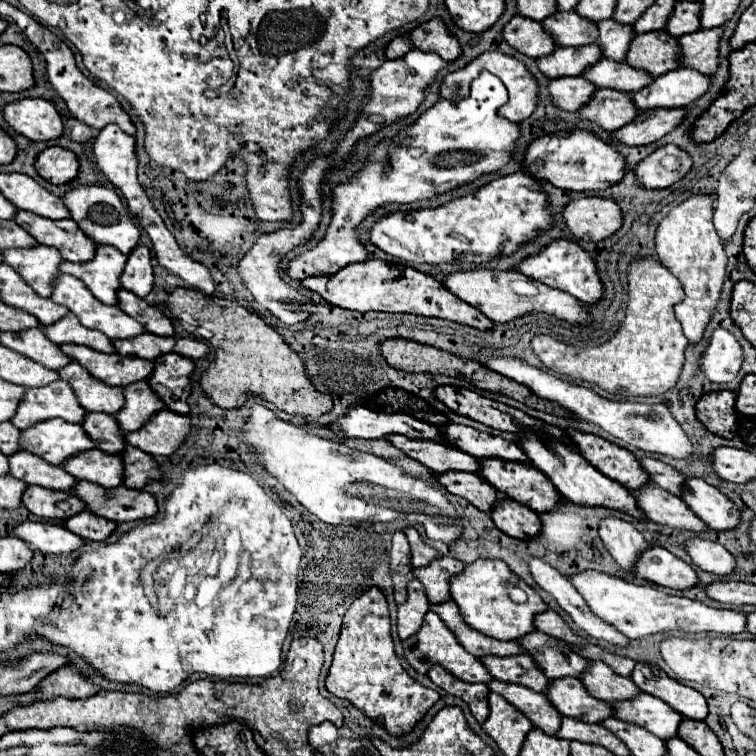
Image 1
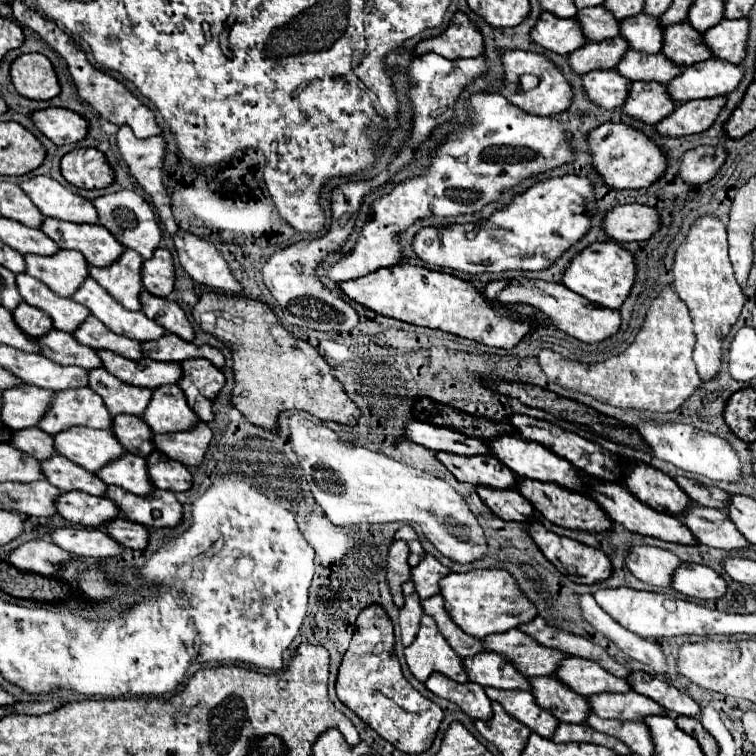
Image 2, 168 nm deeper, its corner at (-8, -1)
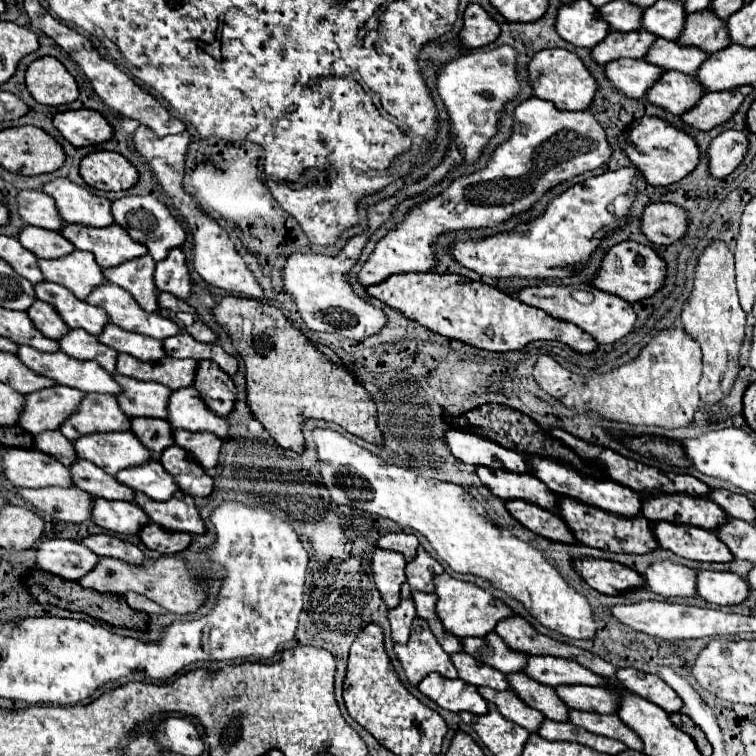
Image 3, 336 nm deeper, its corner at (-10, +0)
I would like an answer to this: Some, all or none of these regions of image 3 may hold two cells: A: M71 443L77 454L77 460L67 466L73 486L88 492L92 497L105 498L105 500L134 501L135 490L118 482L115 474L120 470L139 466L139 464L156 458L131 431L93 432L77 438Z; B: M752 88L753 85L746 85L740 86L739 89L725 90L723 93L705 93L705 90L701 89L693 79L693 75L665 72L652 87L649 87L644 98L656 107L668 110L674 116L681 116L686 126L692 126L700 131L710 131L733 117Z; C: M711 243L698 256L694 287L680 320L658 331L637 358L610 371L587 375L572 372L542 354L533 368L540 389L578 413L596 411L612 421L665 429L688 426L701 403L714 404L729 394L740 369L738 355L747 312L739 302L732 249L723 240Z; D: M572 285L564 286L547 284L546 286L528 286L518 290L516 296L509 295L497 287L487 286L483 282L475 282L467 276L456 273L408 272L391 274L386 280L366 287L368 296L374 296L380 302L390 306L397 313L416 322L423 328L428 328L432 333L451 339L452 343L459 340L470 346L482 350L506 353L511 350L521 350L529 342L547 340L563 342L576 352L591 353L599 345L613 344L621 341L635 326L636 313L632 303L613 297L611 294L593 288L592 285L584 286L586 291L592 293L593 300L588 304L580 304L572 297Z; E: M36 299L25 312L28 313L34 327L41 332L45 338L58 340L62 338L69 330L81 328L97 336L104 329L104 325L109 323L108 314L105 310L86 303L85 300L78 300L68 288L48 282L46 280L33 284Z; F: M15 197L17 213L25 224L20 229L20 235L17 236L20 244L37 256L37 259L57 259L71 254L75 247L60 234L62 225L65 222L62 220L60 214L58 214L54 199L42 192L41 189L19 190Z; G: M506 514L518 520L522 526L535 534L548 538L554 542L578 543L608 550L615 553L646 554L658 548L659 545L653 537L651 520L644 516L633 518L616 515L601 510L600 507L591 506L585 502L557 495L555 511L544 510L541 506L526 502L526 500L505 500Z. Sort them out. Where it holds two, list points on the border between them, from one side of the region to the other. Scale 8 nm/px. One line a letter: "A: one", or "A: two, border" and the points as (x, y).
A: two, border (77, 459), (87, 459), (95, 463), (105, 473), (114, 476)
B: two, border (705, 93), (695, 104), (680, 115)
C: two, border (680, 320), (683, 327), (699, 343), (702, 369), (697, 383), (697, 390), (701, 402)
D: two, border (516, 296), (521, 301), (539, 307), (562, 321), (577, 325), (598, 345)
E: two, border (37, 300), (41, 299), (49, 303), (69, 329)
F: two, border (25, 225), (37, 225), (40, 228), (59, 231)
G: two, border (556, 510), (558, 516), (570, 530), (575, 540)

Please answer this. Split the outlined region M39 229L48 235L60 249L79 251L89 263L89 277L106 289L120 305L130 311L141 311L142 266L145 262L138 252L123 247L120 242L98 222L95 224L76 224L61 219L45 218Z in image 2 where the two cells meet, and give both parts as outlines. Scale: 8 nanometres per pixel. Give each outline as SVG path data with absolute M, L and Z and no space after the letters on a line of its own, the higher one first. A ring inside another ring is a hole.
M45 218L39 229L60 249L83 253L89 266L108 267L124 254L125 247L98 222L76 224L61 219Z
M125 248L124 254L108 267L89 266L89 277L106 289L120 305L130 311L141 311L142 266L145 260L138 252Z

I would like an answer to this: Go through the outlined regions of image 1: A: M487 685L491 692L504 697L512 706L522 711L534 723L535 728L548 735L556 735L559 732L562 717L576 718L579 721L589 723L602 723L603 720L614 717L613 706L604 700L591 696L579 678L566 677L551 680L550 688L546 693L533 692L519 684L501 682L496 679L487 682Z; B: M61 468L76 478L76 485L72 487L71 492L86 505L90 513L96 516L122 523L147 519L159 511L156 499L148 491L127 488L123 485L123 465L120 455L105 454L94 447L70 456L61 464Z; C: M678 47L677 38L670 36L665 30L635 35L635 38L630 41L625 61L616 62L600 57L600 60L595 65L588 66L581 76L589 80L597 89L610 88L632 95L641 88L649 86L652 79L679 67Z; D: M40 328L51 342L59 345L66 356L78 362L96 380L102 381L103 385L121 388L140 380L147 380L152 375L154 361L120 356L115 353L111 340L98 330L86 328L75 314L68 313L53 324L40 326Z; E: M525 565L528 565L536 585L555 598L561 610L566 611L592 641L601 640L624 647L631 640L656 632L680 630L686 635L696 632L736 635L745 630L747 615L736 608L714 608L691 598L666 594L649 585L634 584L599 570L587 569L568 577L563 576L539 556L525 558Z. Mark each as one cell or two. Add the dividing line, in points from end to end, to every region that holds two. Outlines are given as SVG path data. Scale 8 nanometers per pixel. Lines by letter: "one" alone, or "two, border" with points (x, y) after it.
A: two, border (545, 693), (544, 695), (547, 699), (563, 716)
B: two, border (77, 481), (92, 481), (107, 488), (122, 485)
C: two, border (625, 60), (629, 65), (635, 69), (641, 69), (652, 78)
D: two, border (59, 345), (62, 343), (78, 343), (98, 351), (114, 353)
E: two, border (567, 577), (569, 583), (579, 593), (589, 609), (630, 640)

